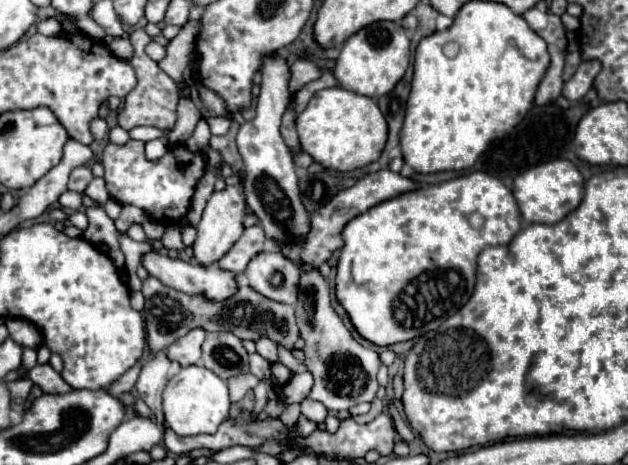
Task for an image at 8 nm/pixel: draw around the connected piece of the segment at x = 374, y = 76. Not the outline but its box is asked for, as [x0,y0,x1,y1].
[333,21,409,97]

